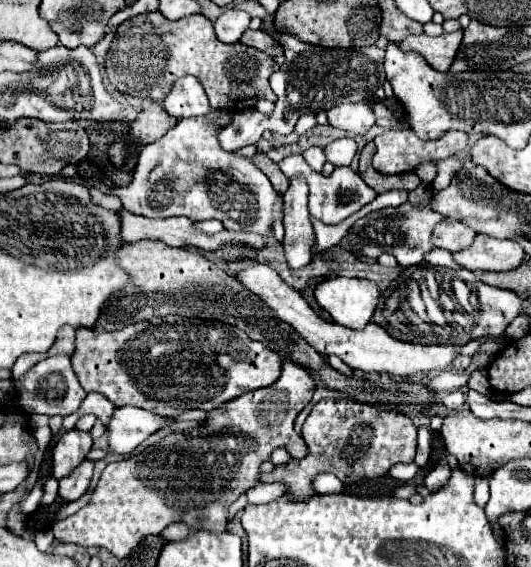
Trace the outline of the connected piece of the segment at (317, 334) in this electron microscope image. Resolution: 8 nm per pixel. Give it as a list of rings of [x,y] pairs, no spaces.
[[[252,261],[246,269],[238,271],[236,277],[246,289],[250,289],[274,313],[278,313],[278,317],[282,321],[292,325],[316,351],[320,351],[322,355],[338,355],[348,367],[352,367],[356,371],[408,377],[408,375],[418,375],[418,373],[428,373],[428,371],[442,371],[448,365],[452,365],[452,361],[458,357],[458,345],[414,345],[414,343],[396,341],[376,323],[368,323],[360,331],[348,329],[344,325],[328,323],[324,319],[320,319],[312,311],[312,307],[304,301],[304,297],[296,289],[286,285],[280,279],[280,275],[274,269],[270,269],[266,263]]]

